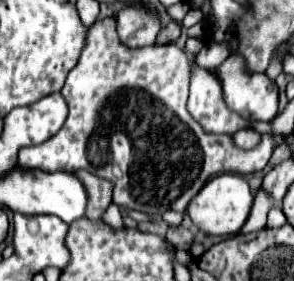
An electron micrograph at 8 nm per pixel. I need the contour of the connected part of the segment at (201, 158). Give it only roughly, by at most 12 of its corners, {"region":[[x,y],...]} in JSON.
{"region":[[95,22],[63,128],[25,170],[89,170],[117,206],[185,212],[267,166],[187,112],[187,56]]}

